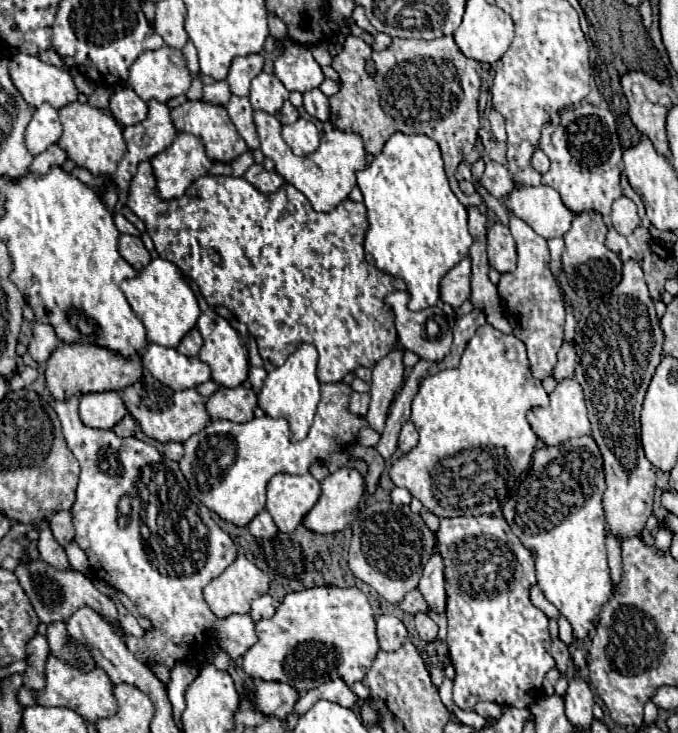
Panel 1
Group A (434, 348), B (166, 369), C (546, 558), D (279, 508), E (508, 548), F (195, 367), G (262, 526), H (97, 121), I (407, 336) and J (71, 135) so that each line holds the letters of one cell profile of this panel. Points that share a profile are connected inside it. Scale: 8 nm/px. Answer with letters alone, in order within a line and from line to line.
A I
B F
C
D
E
G
H J

